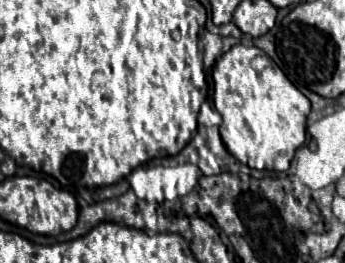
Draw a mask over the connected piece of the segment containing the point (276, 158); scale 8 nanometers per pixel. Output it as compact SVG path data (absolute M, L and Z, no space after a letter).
M235 44L229 52L221 54L215 62L213 68L213 104L215 110L221 114L221 140L225 144L225 148L241 162L247 164L255 170L275 170L275 172L285 172L291 164L291 158L295 154L295 150L299 146L305 144L305 136L307 136L307 116L311 110L311 102L289 82L289 78L279 70L279 68L265 68L263 74L257 74L251 68L251 60L261 54L259 48L251 46L243 46L243 44Z

